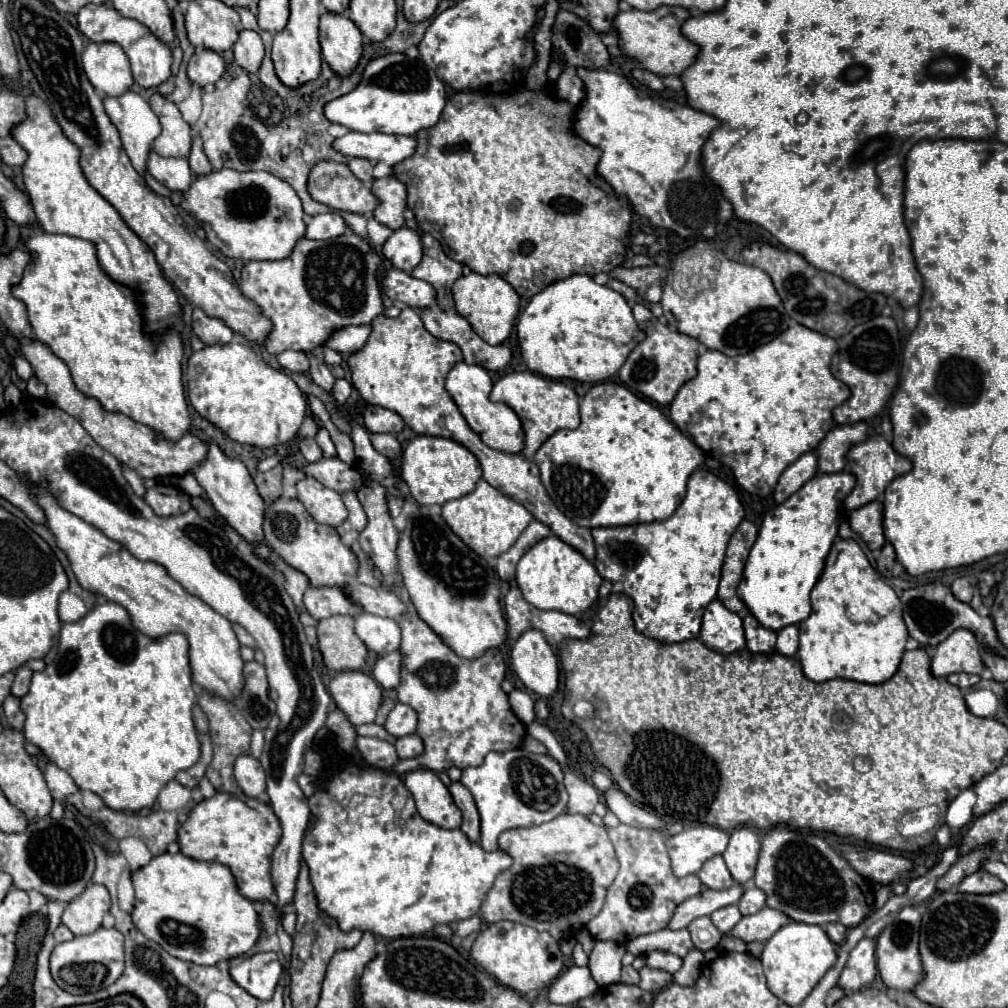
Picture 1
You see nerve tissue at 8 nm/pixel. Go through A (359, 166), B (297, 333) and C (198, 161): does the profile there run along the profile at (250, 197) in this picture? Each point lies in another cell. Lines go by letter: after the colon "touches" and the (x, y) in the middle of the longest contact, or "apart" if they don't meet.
A: apart
B: touches (276, 259)
C: touches (203, 172)

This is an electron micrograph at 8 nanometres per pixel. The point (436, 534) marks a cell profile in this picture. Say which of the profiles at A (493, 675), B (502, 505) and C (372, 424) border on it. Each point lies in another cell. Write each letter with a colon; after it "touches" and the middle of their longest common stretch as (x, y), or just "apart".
A: touches (446, 644)
B: touches (462, 540)
C: apart

